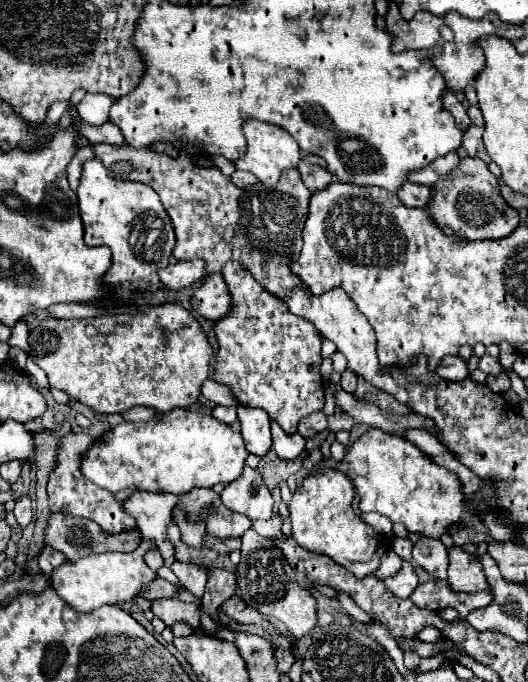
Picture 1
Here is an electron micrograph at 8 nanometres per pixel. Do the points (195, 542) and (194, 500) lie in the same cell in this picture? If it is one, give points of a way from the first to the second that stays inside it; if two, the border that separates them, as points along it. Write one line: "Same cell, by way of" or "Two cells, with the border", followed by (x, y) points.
Two cells, with the border (177, 505), (181, 509), (183, 509), (185, 513), (188, 513), (188, 516), (193, 521), (203, 522), (206, 525), (209, 535)

